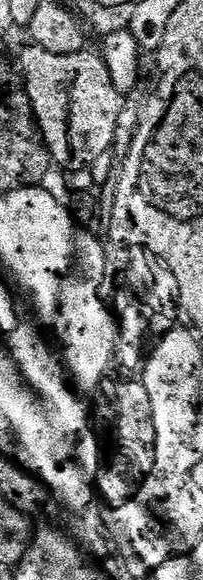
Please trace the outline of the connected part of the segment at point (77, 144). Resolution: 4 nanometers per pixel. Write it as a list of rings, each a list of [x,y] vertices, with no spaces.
[[[39,44],[27,45],[16,64],[51,161],[66,168],[67,173],[93,169],[93,164],[114,148],[114,135],[124,107],[123,93],[112,86],[106,64],[97,51],[48,54]]]

